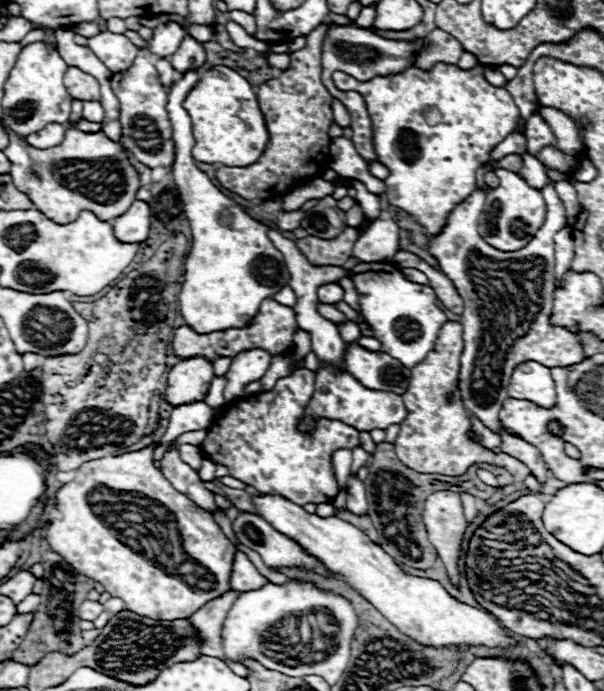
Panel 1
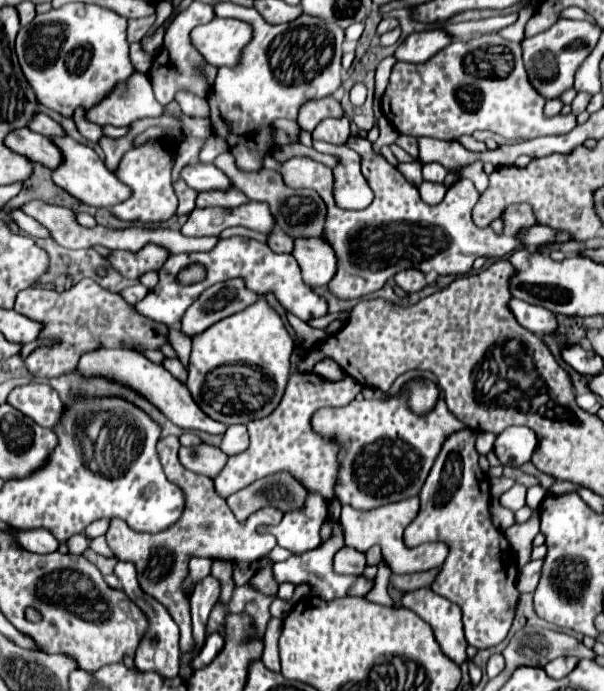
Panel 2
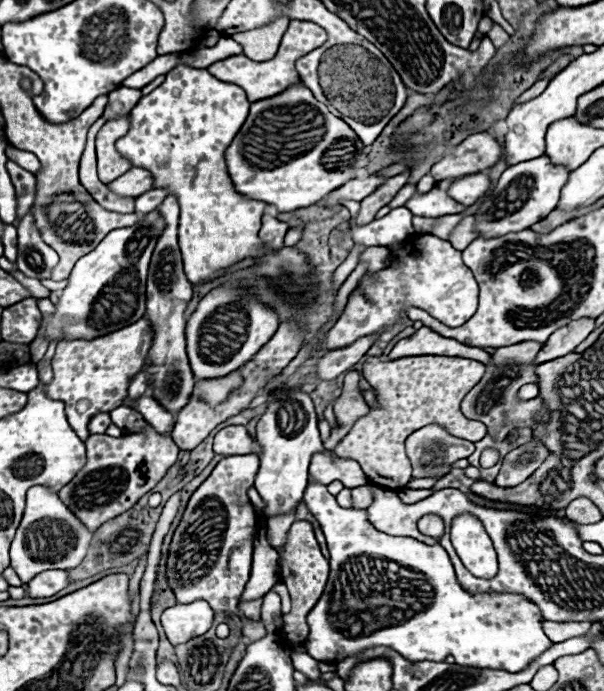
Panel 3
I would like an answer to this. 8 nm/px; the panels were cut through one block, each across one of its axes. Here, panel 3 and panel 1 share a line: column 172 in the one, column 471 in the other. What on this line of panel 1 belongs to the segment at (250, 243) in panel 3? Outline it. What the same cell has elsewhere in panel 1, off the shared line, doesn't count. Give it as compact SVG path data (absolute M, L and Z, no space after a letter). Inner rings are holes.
M438 62L438 64L436 64L432 70L428 70L428 72L424 72L424 70L416 68L416 66L412 66L412 68L406 68L406 70L400 72L400 74L376 76L376 78L372 78L372 80L368 80L368 82L358 82L354 90L358 90L358 92L364 96L368 114L372 116L372 140L376 142L376 154L378 154L378 160L388 168L388 178L384 180L386 186L388 186L388 192L386 192L388 202L390 202L392 206L398 206L398 208L402 208L404 212L408 212L408 214L422 226L422 230L424 230L426 234L430 234L430 236L440 234L442 228L444 228L444 224L446 224L446 220L448 220L448 214L476 190L476 170L488 160L490 152L492 152L514 128L518 128L518 124L520 124L520 110L516 108L516 104L514 104L510 92L504 90L504 88L492 86L492 84L484 78L484 66L482 66L482 64L478 64L476 68L470 68L470 70L462 70L462 68L458 68L458 66Z

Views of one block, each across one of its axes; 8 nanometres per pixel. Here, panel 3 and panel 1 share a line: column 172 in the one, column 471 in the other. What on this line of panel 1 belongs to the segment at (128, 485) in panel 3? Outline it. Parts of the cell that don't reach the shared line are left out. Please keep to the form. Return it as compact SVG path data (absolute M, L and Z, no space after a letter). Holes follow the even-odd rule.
M446 322L440 328L434 350L420 364L420 370L412 370L410 388L402 394L406 404L406 418L400 424L402 430L394 442L396 454L402 464L416 472L436 472L446 476L460 476L468 466L478 462L492 462L496 466L506 468L516 482L524 482L530 470L516 458L508 454L494 454L480 444L474 444L466 432L470 428L468 414L464 410L460 390L458 390L458 372L460 372L460 354L462 354L462 326L460 322ZM456 392L456 400L448 400L446 394Z

